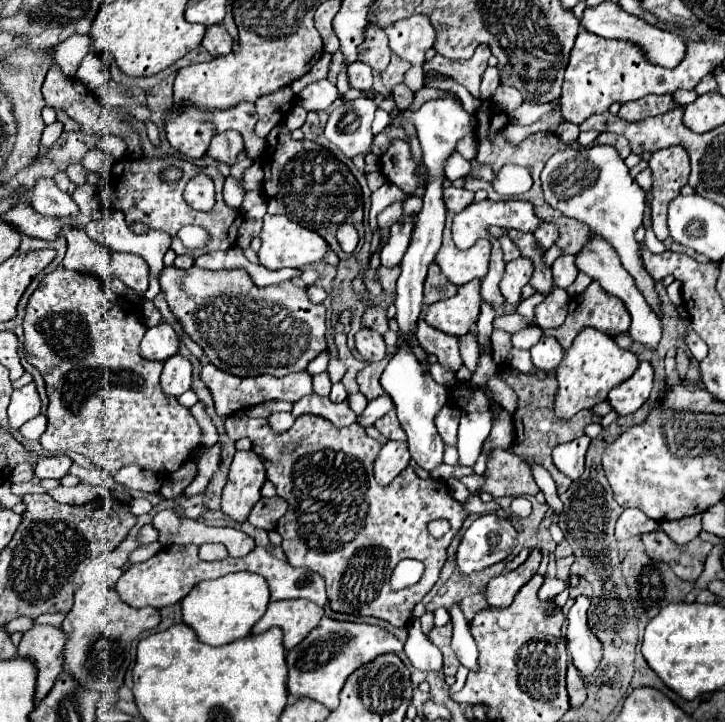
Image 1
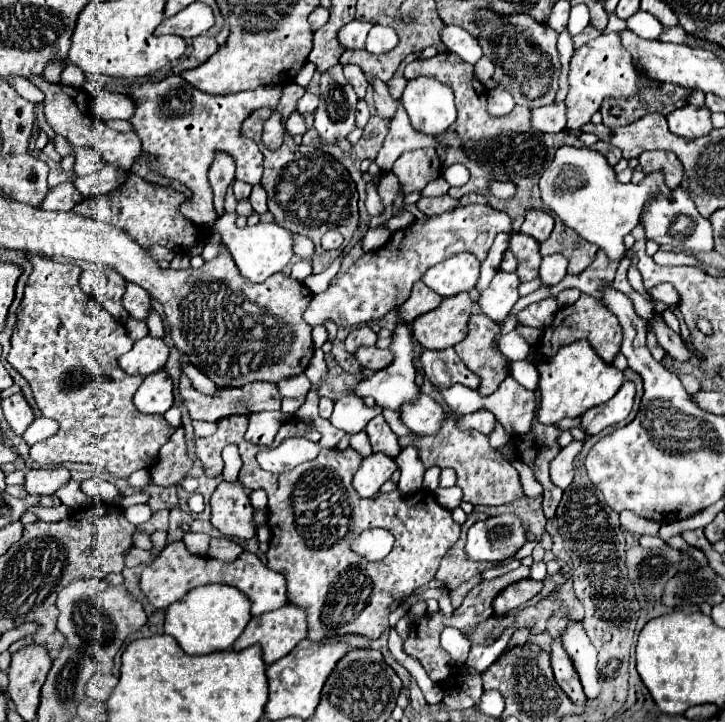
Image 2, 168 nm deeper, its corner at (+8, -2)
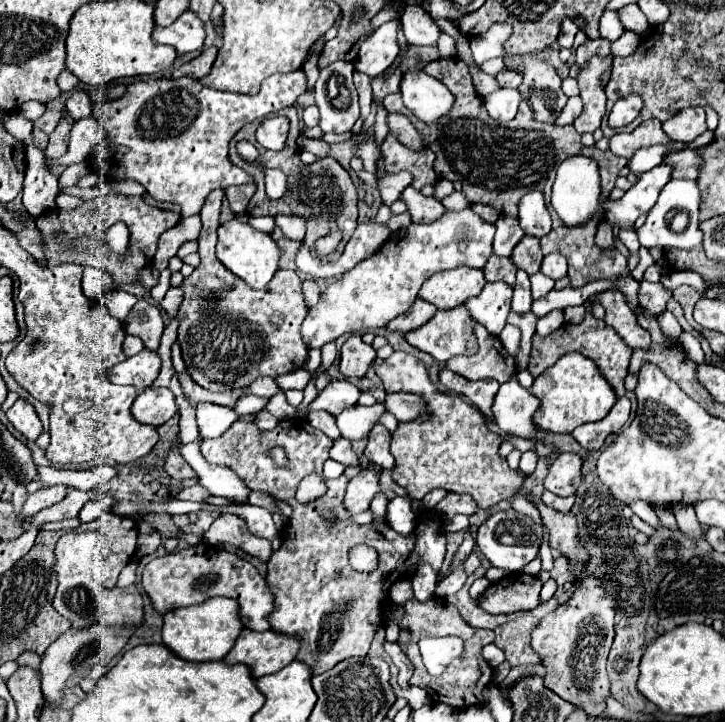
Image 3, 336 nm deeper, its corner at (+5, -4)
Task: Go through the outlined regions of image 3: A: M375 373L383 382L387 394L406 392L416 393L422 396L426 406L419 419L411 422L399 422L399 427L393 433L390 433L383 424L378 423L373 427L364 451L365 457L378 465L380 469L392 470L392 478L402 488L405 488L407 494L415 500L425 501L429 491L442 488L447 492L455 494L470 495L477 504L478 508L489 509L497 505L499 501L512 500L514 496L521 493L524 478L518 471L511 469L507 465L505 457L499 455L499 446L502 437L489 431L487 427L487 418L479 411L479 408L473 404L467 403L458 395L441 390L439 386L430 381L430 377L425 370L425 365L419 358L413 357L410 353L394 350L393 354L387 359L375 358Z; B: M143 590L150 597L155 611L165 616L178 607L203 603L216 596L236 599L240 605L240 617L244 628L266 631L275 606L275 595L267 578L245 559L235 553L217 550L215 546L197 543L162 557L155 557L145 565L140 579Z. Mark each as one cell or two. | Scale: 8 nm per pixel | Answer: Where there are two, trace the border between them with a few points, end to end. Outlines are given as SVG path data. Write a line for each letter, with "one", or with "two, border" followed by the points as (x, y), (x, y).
A: two, border (392, 433), (389, 446), (390, 454), (394, 459), (392, 470)
B: one

